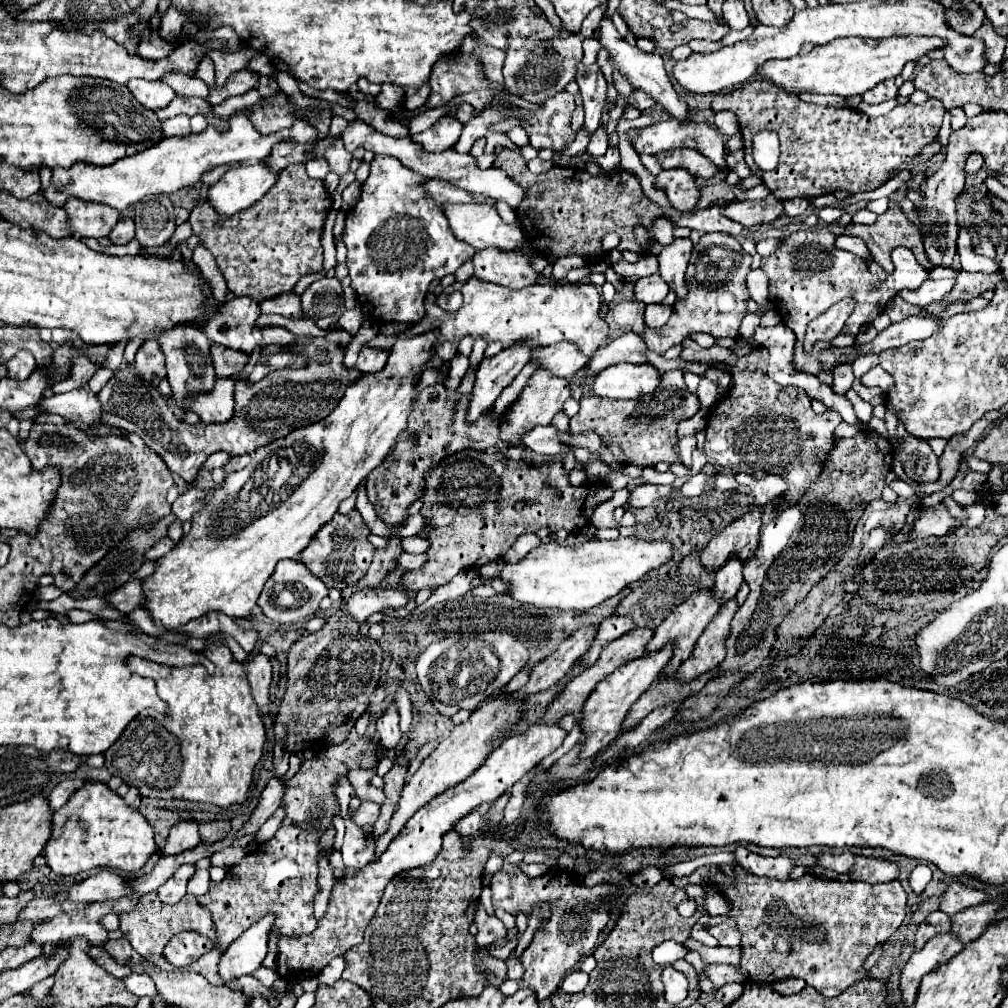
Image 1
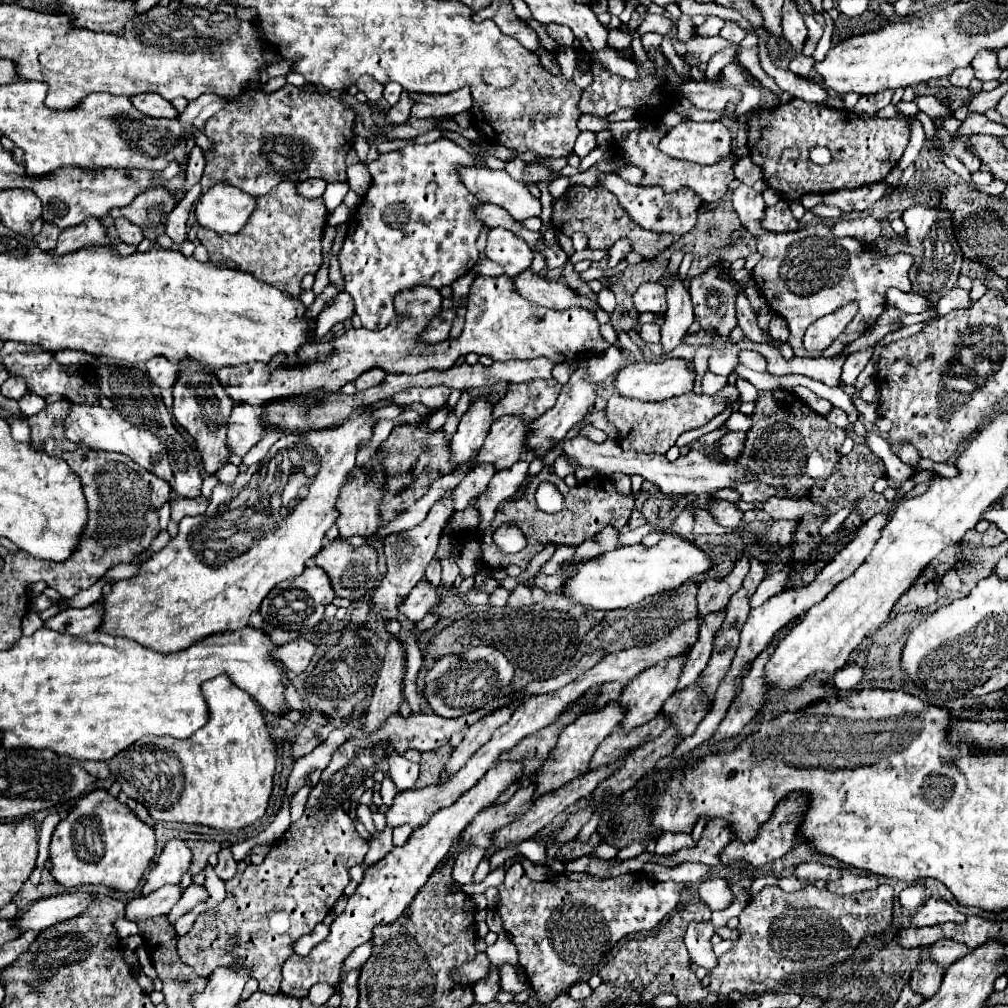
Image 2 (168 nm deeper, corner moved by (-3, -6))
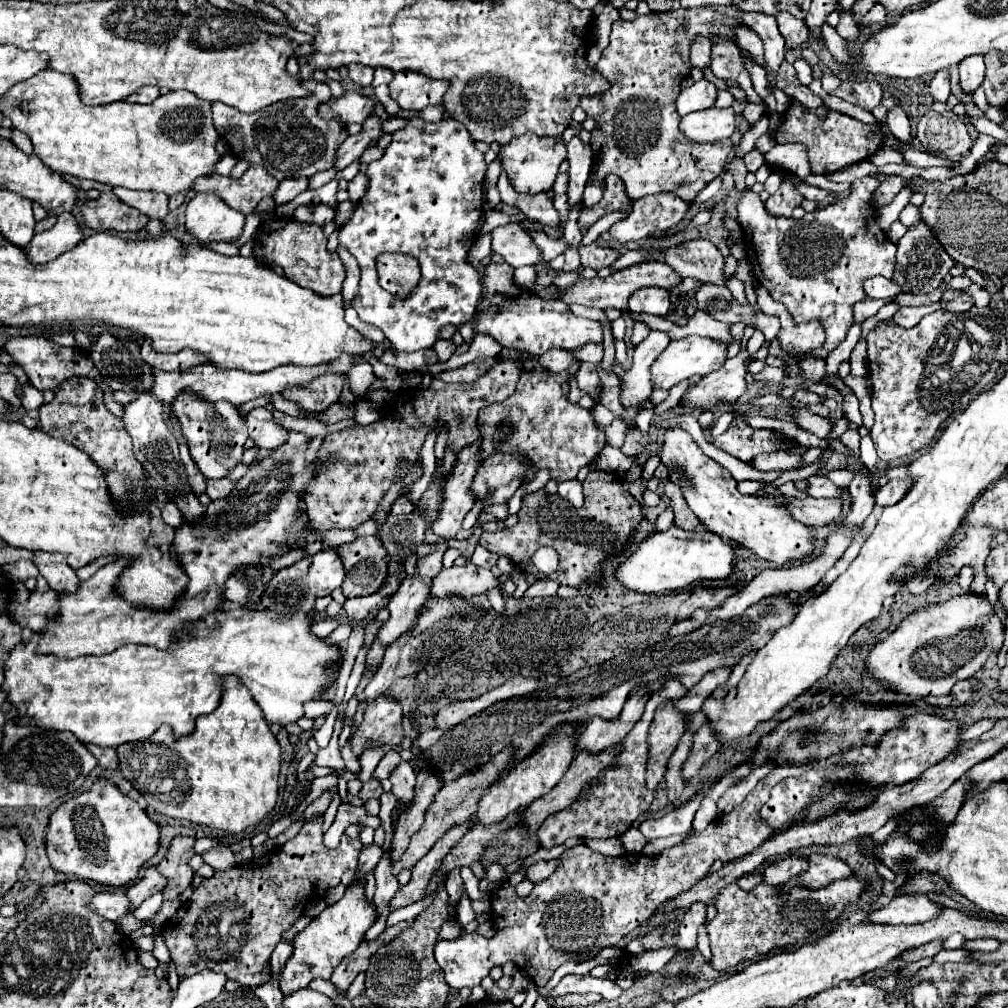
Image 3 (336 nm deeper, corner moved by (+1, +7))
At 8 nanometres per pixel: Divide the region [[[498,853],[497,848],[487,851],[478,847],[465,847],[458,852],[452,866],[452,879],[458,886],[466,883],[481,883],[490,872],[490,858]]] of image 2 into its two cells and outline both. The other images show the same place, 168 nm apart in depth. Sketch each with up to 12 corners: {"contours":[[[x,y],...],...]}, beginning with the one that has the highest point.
{"contours":[[[465,847],[452,866],[458,886],[471,883],[487,850]],[[497,848],[487,851],[479,862],[472,883],[481,883],[490,872],[490,858]]]}

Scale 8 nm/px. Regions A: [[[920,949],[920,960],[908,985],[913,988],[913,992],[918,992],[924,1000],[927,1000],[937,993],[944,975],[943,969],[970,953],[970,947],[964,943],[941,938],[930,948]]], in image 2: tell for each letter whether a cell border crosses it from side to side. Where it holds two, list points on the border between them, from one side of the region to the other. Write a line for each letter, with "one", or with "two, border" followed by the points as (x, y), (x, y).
A: two, border (930, 948), (929, 957), (942, 969)

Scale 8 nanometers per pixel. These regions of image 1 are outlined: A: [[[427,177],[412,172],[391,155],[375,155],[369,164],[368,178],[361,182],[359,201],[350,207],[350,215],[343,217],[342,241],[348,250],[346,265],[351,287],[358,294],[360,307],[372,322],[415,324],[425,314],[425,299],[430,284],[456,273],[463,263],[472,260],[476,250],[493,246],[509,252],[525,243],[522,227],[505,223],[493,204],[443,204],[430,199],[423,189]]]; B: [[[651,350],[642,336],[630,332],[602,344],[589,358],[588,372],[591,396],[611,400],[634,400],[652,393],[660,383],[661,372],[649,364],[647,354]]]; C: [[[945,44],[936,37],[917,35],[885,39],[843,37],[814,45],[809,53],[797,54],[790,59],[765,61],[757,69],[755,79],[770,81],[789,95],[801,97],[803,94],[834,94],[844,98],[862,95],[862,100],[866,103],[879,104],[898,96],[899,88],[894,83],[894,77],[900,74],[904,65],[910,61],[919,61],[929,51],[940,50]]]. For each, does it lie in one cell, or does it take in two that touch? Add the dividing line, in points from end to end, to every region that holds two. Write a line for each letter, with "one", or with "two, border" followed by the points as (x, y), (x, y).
A: two, border (443, 205), (443, 213), (448, 221), (450, 231), (460, 240), (467, 242), (477, 249)
B: two, border (648, 364), (619, 362), (603, 368), (589, 378)
C: two, border (893, 78), (891, 77), (876, 83), (862, 95)

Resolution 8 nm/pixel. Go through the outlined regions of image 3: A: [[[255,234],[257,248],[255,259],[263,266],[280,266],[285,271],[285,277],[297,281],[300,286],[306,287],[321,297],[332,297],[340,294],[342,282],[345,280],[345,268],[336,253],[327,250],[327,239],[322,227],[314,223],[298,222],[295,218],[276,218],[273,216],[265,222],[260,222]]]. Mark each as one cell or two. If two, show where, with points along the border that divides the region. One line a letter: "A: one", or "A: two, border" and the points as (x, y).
A: one

